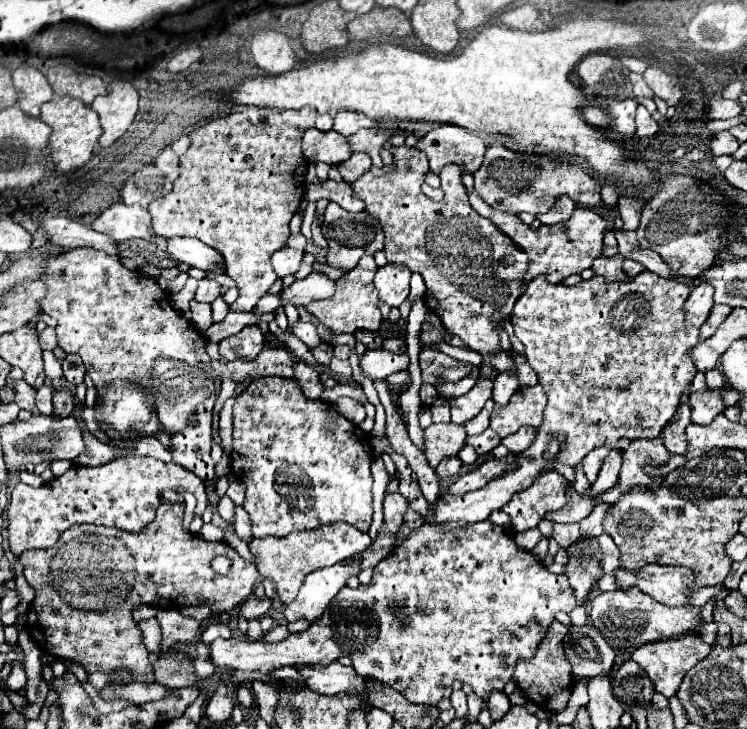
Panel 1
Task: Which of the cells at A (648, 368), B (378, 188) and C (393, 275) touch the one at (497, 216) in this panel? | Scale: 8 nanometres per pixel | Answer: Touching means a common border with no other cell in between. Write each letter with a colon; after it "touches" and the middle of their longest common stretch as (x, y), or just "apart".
A: touches (536, 277)
B: touches (506, 235)
C: apart

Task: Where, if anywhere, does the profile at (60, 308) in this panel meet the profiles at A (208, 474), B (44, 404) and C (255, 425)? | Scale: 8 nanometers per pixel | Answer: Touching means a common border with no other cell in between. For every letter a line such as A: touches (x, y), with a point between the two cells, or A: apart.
A: touches (192, 415)
B: apart
C: touches (273, 375)

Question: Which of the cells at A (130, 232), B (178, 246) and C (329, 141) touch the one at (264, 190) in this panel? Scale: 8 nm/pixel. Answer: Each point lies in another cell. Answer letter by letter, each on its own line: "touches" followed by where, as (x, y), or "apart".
A: touches (151, 221)
B: touches (204, 243)
C: touches (301, 144)

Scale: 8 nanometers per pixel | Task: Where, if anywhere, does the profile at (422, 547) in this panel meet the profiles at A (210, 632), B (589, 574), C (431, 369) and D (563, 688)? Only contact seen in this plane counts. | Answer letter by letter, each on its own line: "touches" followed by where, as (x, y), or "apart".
A: touches (221, 637)
B: touches (569, 585)
C: apart
D: touches (534, 652)

